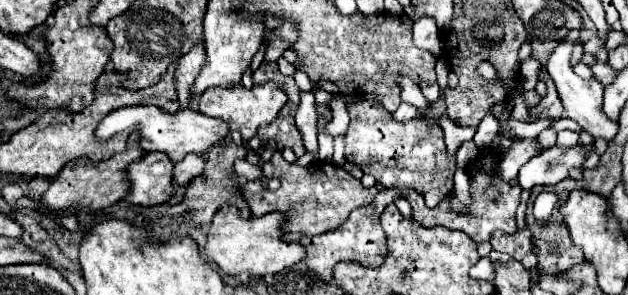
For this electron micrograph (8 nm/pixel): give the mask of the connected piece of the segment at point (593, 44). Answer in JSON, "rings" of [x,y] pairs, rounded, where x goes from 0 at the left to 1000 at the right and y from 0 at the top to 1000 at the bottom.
{"rings":[[[952,122],[938,132],[930,149],[930,176],[941,176],[947,183],[951,200],[967,200],[968,180],[962,169],[963,136],[955,136]]]}

